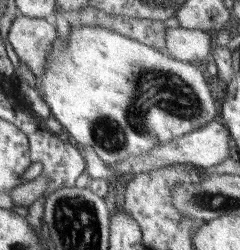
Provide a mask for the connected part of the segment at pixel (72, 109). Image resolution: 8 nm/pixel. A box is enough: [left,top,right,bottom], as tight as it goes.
[38,26,219,166]

